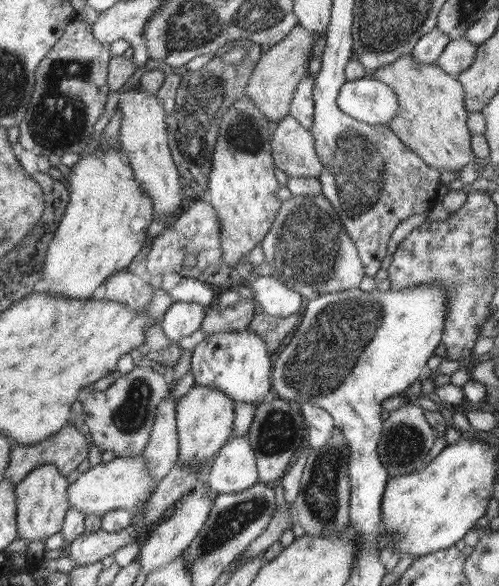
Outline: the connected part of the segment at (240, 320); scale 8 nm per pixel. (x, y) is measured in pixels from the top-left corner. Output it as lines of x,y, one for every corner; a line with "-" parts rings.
245,298
221,310
214,310
213,305
211,310
207,310
200,328
205,332
205,338
219,332
243,332
249,327
256,311
255,301

